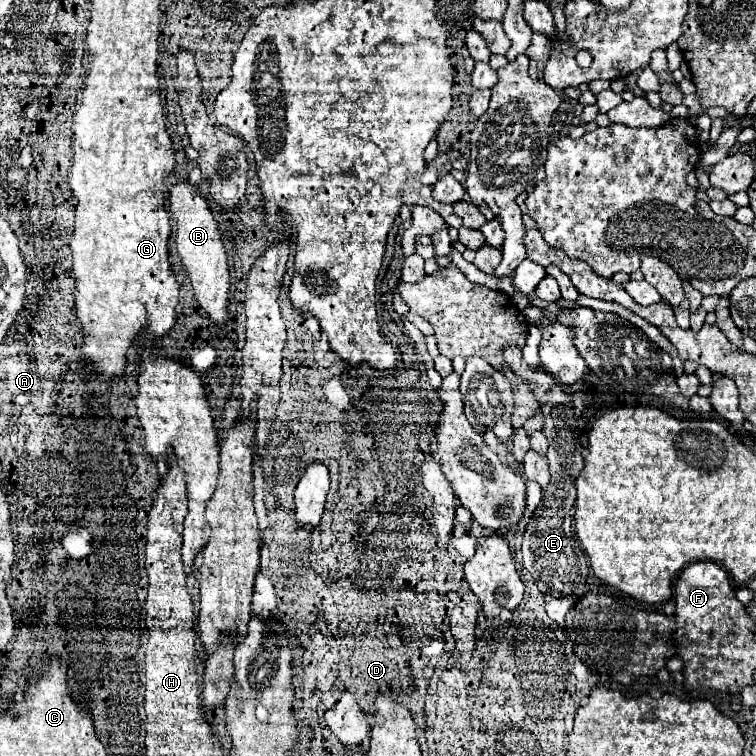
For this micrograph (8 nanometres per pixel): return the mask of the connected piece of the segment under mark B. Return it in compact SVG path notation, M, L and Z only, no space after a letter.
M189 180L177 182L169 188L169 208L173 220L177 224L177 250L181 262L187 270L187 276L193 284L195 298L205 308L209 318L217 324L227 320L227 294L229 294L229 268L227 268L227 252L221 240L221 230L217 220L211 214L209 202L199 194L199 188Z

